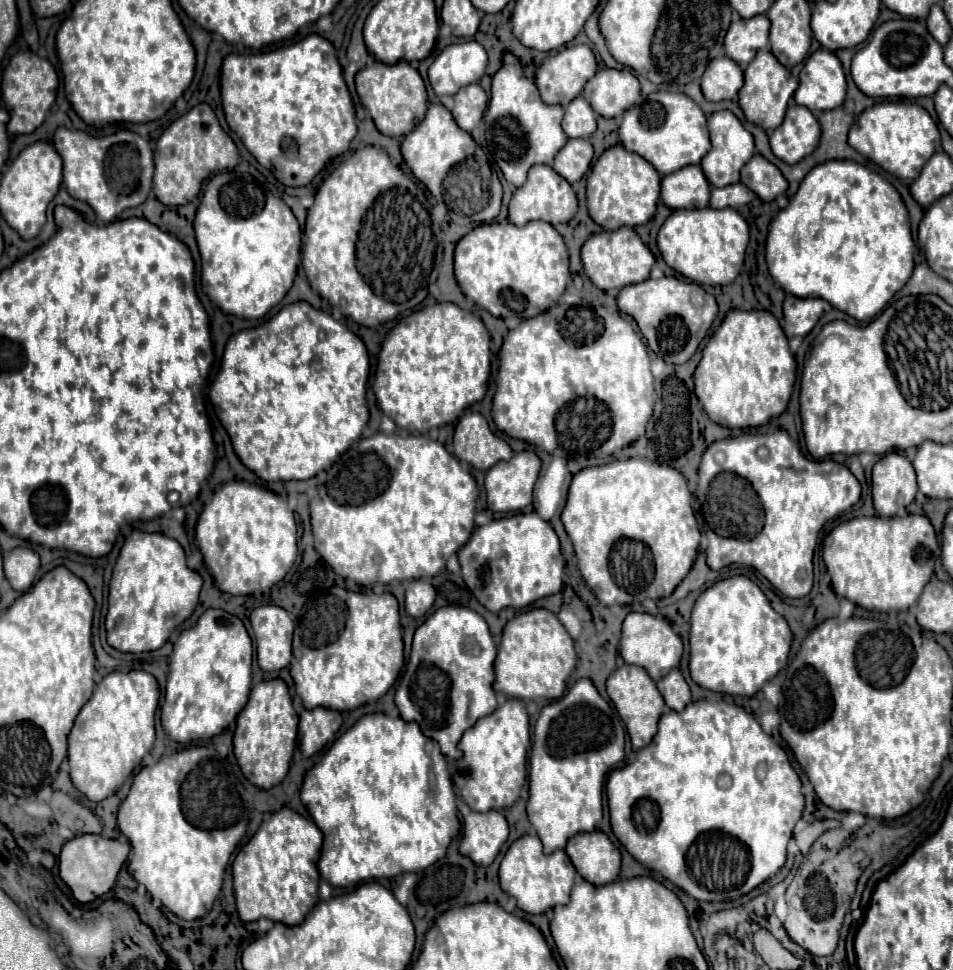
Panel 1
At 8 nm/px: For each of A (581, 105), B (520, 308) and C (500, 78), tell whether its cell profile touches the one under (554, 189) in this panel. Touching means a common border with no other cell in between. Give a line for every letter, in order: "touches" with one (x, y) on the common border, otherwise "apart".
A: apart
B: touches (530, 221)
C: touches (530, 169)

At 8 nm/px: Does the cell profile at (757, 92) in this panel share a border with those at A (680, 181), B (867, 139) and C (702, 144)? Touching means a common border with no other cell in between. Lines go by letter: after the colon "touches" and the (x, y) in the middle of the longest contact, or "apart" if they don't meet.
A: apart
B: apart
C: apart

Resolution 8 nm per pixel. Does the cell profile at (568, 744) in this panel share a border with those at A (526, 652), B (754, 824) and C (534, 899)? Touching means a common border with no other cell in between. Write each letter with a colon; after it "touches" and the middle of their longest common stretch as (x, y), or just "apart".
A: touches (559, 697)
B: touches (608, 774)
C: touches (542, 848)

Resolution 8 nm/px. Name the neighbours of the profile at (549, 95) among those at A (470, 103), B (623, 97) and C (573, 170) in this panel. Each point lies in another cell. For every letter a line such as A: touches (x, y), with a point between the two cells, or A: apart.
A: apart
B: touches (590, 79)
C: apart

